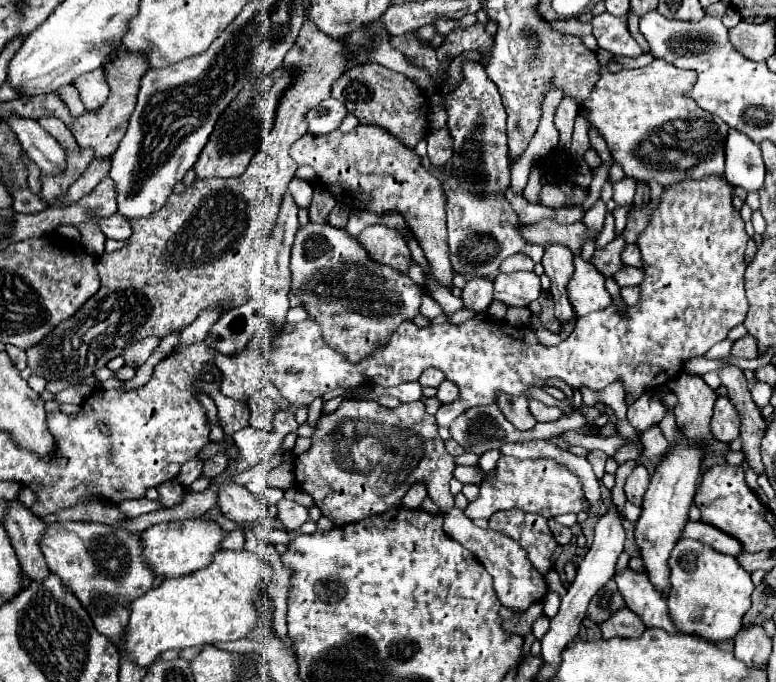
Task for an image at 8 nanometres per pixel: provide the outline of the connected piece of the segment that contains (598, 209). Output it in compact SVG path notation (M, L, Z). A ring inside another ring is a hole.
M600 198L596 203L586 212L583 221L584 224L596 235L600 234L604 227L607 208L605 202Z

